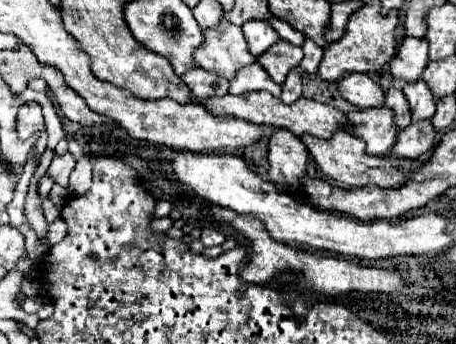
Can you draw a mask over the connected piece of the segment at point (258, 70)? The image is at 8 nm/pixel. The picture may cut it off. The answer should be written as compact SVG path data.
M251 63L251 67L243 67L243 71L235 73L235 79L231 79L229 93L243 95L247 91L261 91L261 89L269 91L275 97L279 97L281 93L281 85L271 81L259 63Z

